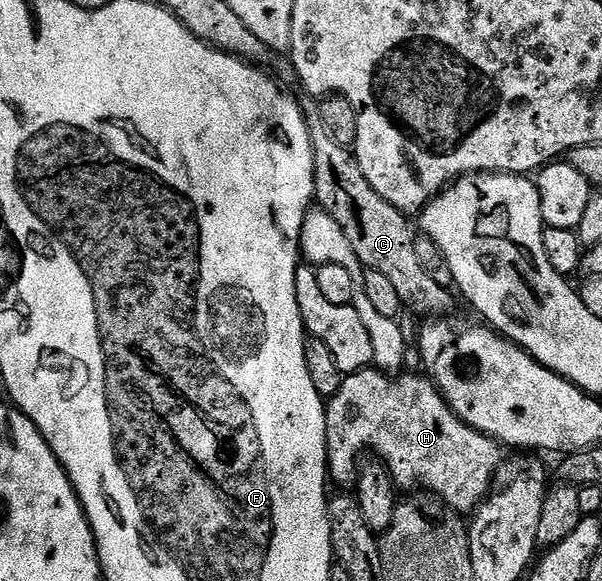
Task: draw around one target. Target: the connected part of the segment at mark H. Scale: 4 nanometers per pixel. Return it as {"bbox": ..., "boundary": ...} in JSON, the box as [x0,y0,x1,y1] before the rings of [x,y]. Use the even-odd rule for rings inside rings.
{"bbox":[325,367,503,515],"boundary":[[[367,367],[359,373],[343,376],[340,391],[336,391],[336,395],[325,402],[326,463],[329,480],[333,484],[335,481],[338,485],[353,486],[358,479],[360,458],[363,456],[361,453],[365,449],[371,449],[374,452],[371,454],[385,465],[399,490],[423,485],[428,492],[442,497],[447,510],[459,515],[473,514],[474,510],[487,500],[495,484],[494,476],[502,465],[503,446],[457,417],[429,377],[402,376],[387,376],[377,367]]]}

